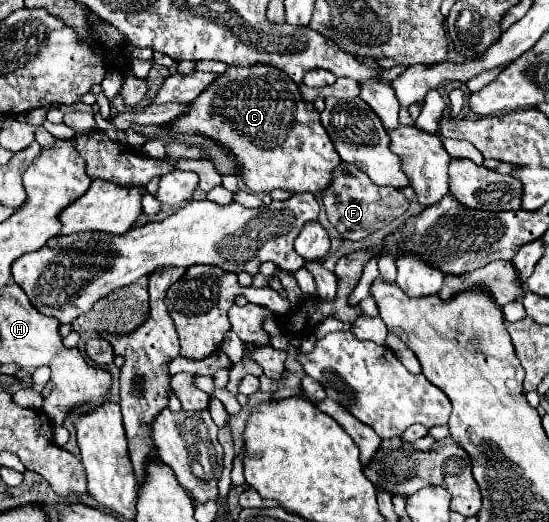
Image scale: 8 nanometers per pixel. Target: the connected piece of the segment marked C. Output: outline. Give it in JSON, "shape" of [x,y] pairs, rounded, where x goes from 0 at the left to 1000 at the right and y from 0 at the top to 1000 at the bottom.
{"shape":[[[459,123],[459,130],[430,130],[415,126],[412,138],[397,142],[393,153],[353,192],[342,199],[342,211],[328,218],[317,234],[306,238],[310,257],[368,257],[401,276],[412,291],[430,303],[430,318],[448,360],[463,372],[495,368],[503,360],[532,364],[532,368],[587,368],[605,349],[605,326],[619,314],[619,299],[612,299],[608,276],[597,264],[590,241],[583,238],[583,222],[568,195],[557,195],[546,184],[546,165],[525,153],[517,138],[503,138],[503,130],[488,130],[488,123]]]}

